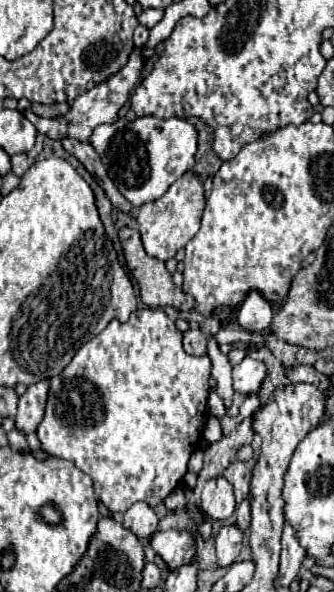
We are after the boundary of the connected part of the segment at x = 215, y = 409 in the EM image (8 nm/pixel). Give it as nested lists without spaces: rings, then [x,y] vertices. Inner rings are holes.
[[[210,392],[210,396],[208,396],[208,412],[212,414],[212,416],[218,416],[218,418],[222,418],[224,414],[226,414],[226,410],[224,410],[224,406],[222,406],[222,400],[220,400],[220,396],[218,396],[217,392]]]

